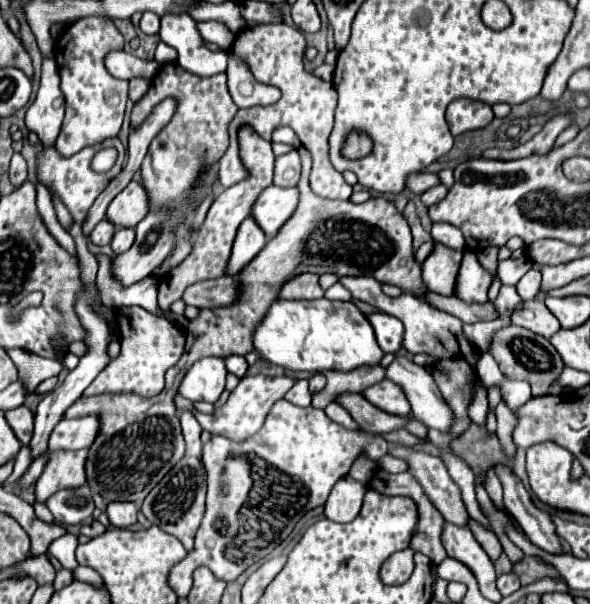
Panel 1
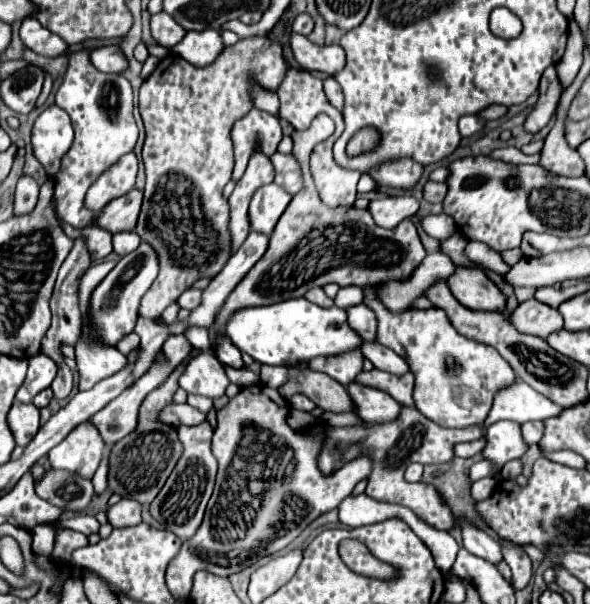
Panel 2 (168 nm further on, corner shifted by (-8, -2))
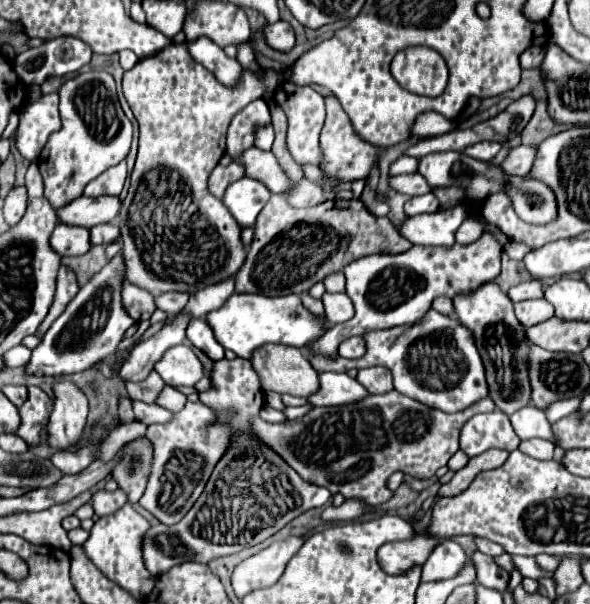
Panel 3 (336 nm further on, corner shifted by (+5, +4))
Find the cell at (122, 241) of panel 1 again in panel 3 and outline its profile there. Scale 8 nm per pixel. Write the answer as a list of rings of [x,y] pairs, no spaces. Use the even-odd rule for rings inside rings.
[[[97,224],[89,230],[91,234],[91,244],[97,246],[97,244],[111,244],[119,238],[119,228],[113,226],[113,224]]]

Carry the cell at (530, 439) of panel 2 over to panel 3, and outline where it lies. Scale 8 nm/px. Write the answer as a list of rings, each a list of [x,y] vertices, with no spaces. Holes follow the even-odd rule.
[[[535,406],[521,408],[521,410],[515,412],[509,420],[511,420],[511,424],[513,424],[515,434],[517,434],[521,440],[539,436],[539,438],[543,438],[543,440],[555,442],[555,434],[551,432],[549,420],[547,420],[545,414],[543,414],[541,410],[537,410]]]

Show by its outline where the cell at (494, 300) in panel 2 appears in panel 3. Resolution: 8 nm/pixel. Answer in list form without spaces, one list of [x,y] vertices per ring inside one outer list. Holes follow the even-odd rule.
[[[485,284],[485,288],[479,288],[477,292],[473,292],[473,296],[457,296],[453,304],[455,304],[455,316],[461,320],[461,324],[465,324],[473,332],[477,350],[485,366],[489,398],[507,416],[529,406],[531,402],[529,346],[531,344],[525,336],[525,328],[519,324],[519,320],[513,314],[513,302],[501,292],[497,284]]]

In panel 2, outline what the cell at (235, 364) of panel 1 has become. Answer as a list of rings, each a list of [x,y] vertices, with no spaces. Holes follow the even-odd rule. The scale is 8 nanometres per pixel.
[[[218,336],[214,342],[214,348],[216,348],[216,356],[222,364],[232,366],[232,368],[244,368],[240,350],[226,336]]]

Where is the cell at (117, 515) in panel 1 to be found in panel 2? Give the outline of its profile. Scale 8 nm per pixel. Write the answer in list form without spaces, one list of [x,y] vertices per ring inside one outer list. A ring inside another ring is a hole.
[[[122,498],[118,504],[108,508],[108,522],[114,528],[126,528],[126,526],[136,526],[142,522],[140,518],[140,504],[128,498]]]

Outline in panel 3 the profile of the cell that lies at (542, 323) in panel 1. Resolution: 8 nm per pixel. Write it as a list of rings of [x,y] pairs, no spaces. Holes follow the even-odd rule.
[[[545,298],[523,300],[515,304],[515,316],[525,328],[529,328],[529,326],[549,320],[553,316],[553,306]]]

